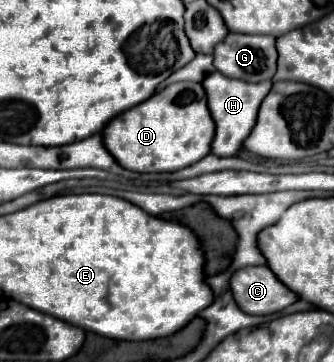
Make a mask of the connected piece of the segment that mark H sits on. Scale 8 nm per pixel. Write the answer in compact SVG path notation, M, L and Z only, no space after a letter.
M213 71L205 81L203 87L207 91L207 105L211 109L213 121L217 125L215 129L215 139L213 139L213 153L217 153L219 157L229 157L229 155L237 155L239 149L243 147L245 137L249 137L249 133L253 131L253 125L257 123L257 113L261 107L263 97L269 95L269 89L273 87L271 81L261 81L261 83L245 83L245 81L237 81L237 79L229 79L223 77L221 73Z

